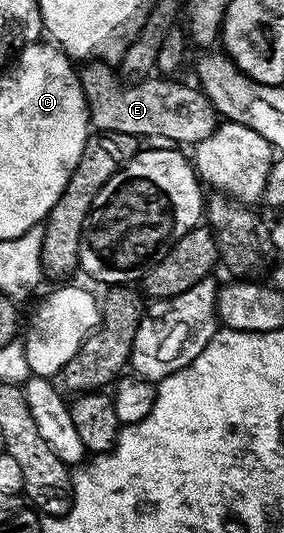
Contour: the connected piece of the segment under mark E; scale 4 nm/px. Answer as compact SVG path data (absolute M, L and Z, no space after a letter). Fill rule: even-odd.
M108 62L85 63L78 75L82 94L88 103L88 119L96 132L121 132L137 138L162 135L172 138L177 146L195 146L210 138L212 131L218 127L216 107L199 87L175 84L177 81L172 78L125 82Z

